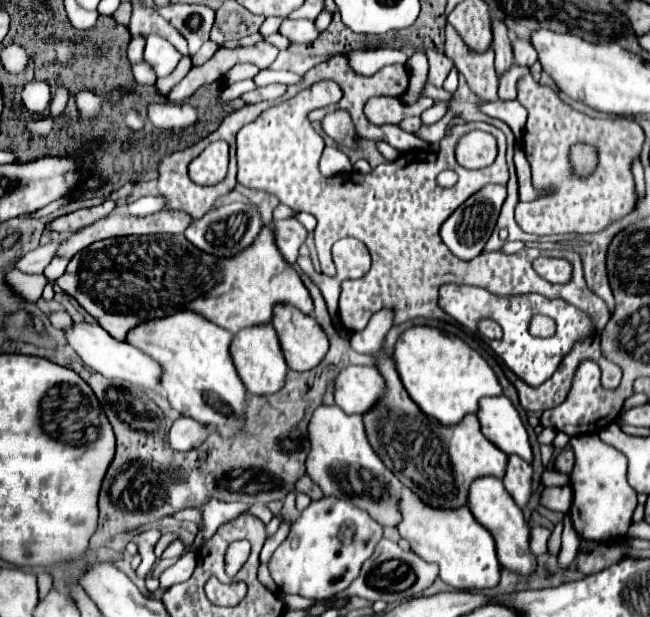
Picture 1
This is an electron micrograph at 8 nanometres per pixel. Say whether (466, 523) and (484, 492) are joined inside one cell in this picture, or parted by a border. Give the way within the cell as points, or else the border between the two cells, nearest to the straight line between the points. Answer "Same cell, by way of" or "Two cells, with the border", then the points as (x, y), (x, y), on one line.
Two cells, with the border (469, 507), (471, 513), (478, 519), (478, 522), (481, 522), (493, 533), (494, 542), (497, 546), (498, 560), (501, 562), (503, 569)

